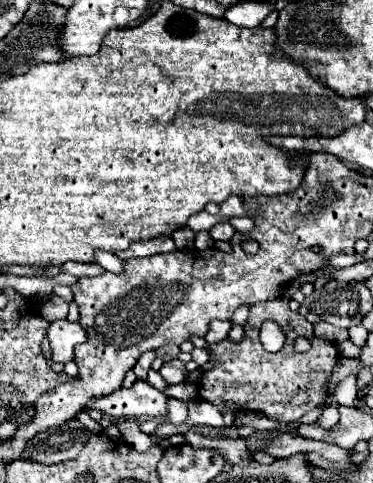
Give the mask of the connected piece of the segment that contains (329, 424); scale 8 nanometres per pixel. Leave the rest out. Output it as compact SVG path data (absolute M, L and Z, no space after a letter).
M326 407L322 411L322 415L316 419L316 425L320 425L326 431L330 431L336 423L338 423L338 409L336 407Z

